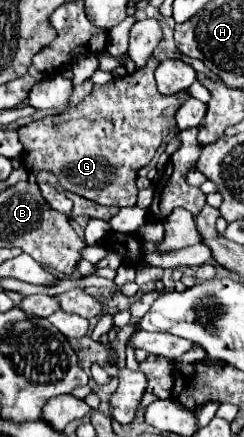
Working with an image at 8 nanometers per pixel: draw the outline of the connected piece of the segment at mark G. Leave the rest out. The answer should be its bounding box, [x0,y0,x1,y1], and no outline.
[22,57,188,207]

